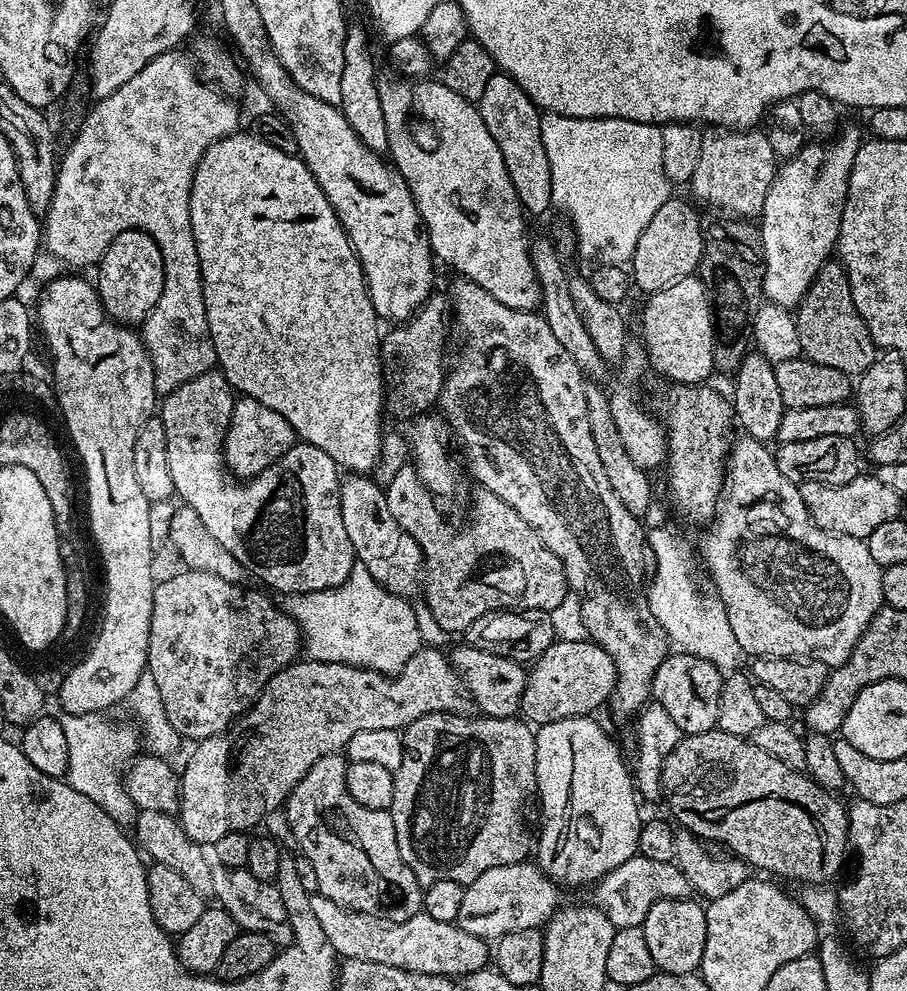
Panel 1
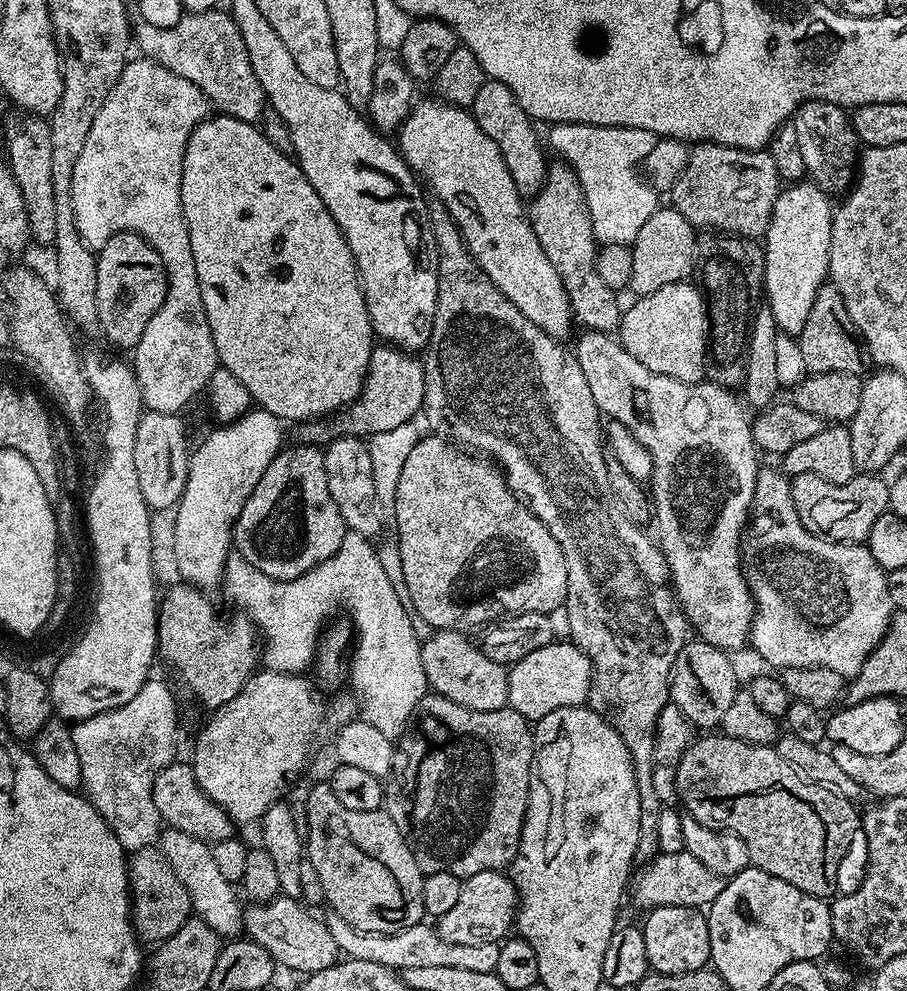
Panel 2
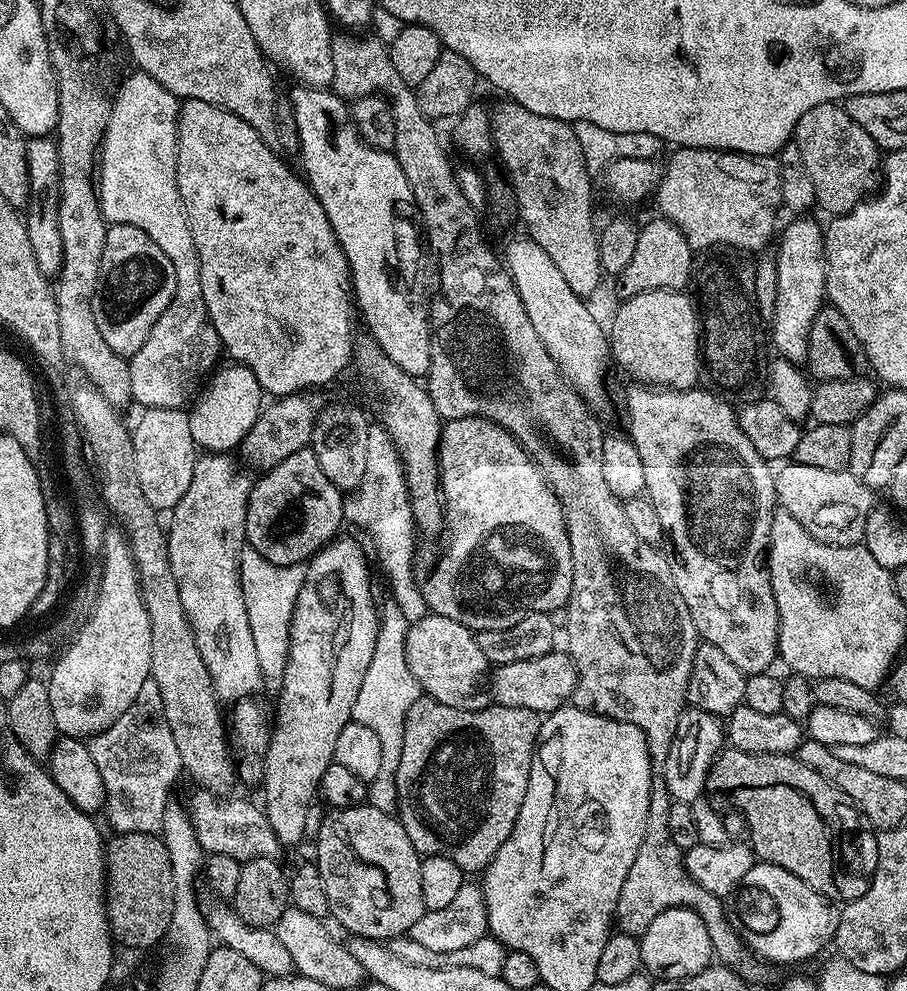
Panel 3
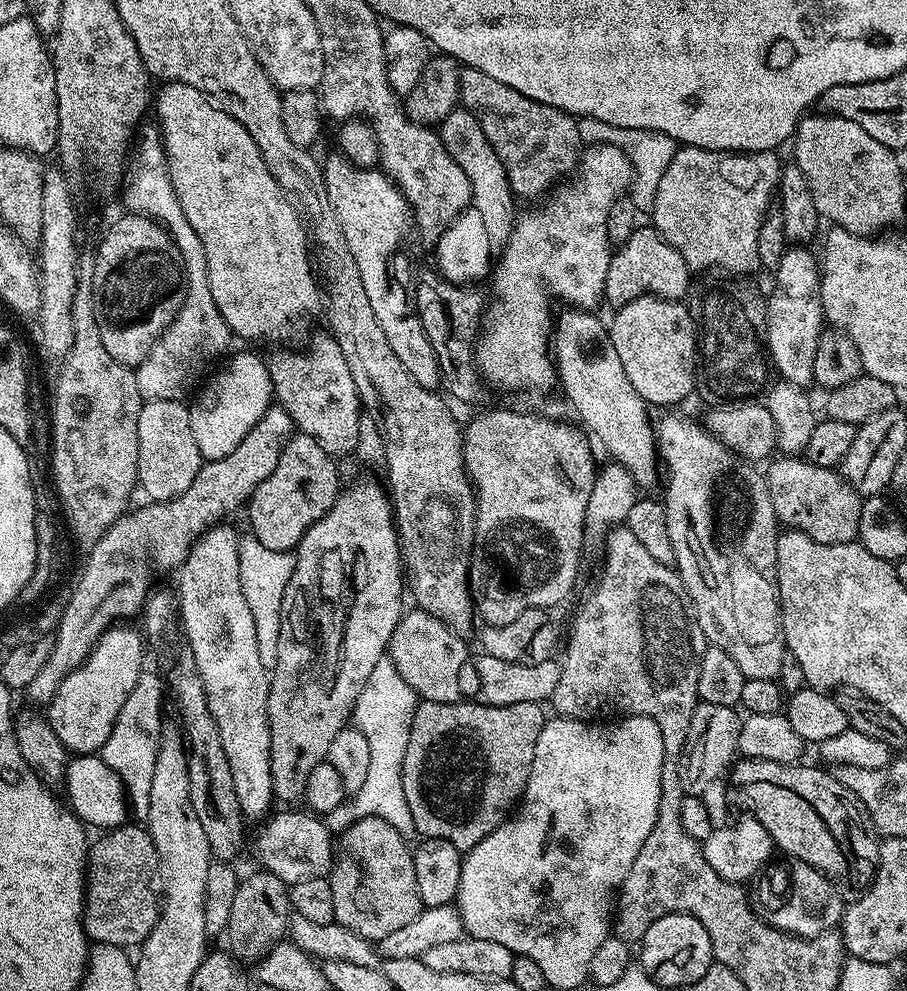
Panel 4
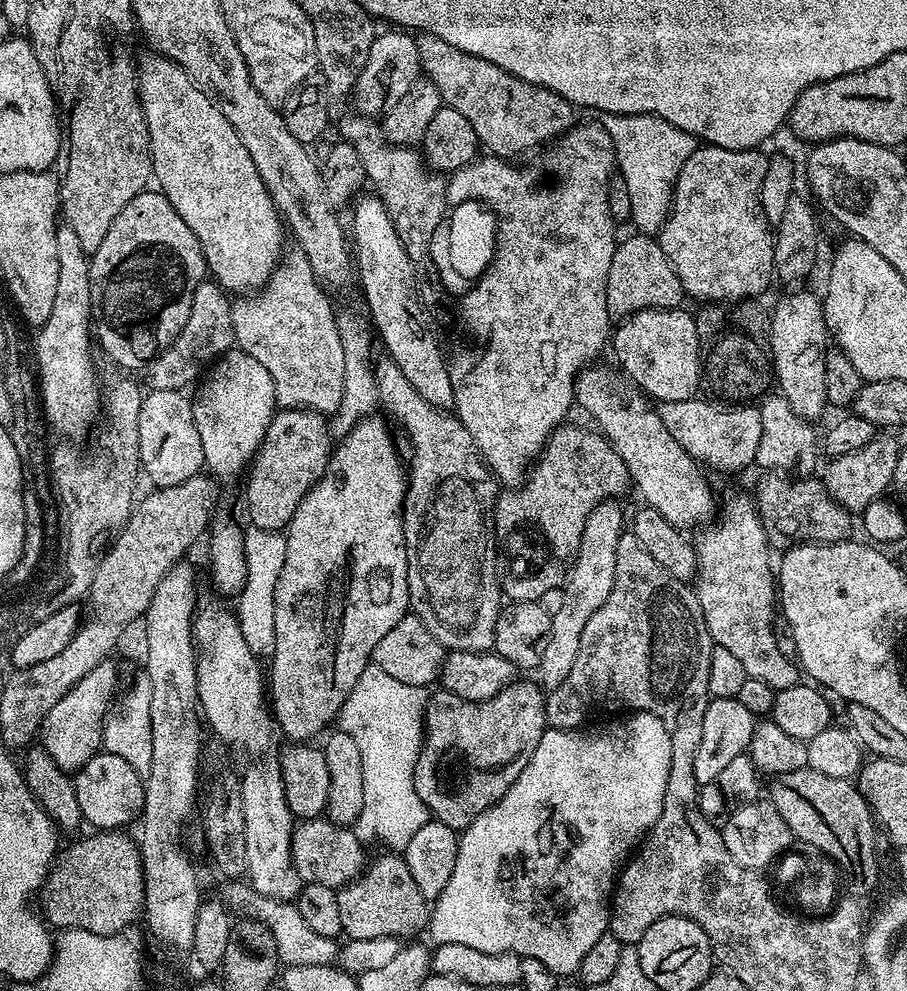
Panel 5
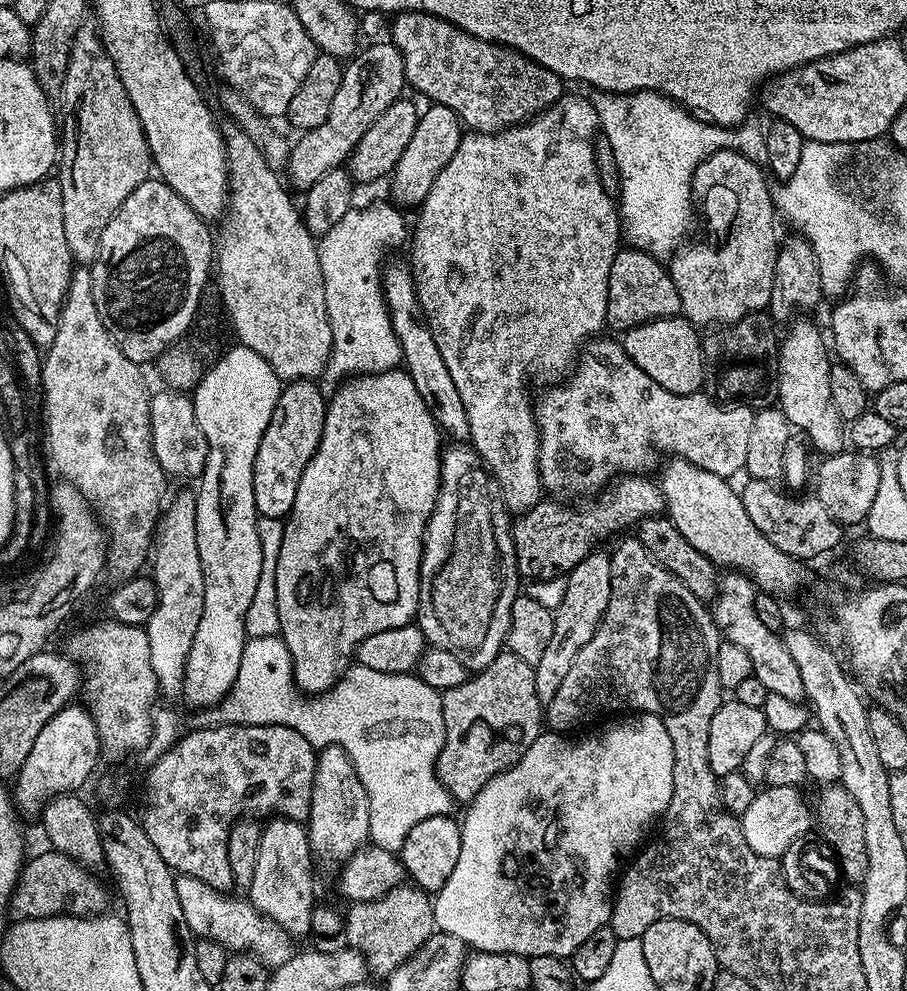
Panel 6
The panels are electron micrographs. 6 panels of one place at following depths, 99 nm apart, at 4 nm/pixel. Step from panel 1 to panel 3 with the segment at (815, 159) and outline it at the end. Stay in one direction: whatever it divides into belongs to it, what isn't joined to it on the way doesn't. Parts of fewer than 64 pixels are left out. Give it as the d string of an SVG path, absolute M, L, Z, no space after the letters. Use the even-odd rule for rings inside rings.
M796 218L793 224L784 228L780 245L774 248L778 266L778 296L774 316L770 321L770 340L776 343L781 357L793 362L808 359L810 326L820 308L826 304L826 250L824 249L824 228L816 225L812 218Z

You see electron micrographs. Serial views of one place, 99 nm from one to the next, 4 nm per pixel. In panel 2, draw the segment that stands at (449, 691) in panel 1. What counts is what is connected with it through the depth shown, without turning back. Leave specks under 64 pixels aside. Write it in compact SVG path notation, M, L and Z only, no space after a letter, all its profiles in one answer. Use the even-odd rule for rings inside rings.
M267 670L257 671L255 674L250 677L246 683L242 686L242 690L238 690L238 694L234 694L234 698L230 698L230 702L226 702L220 708L215 709L211 713L212 716L208 720L208 725L200 732L200 737L196 740L196 749L192 752L192 757L190 757L190 763L192 766L192 773L194 778L198 782L198 786L206 795L211 798L222 809L228 817L234 821L237 825L248 824L251 820L254 822L259 821L261 816L265 811L272 805L275 805L277 801L281 798L280 791L288 784L288 779L291 776L296 776L304 767L308 764L308 759L312 756L312 751L323 742L324 739L335 737L337 731L343 727L344 724L349 724L353 718L357 715L358 704L351 695L348 696L336 696L332 700L332 708L330 705L324 701L325 693L321 691L319 687L311 679L307 680L306 677L300 676L301 674L293 674L291 672L270 672Z

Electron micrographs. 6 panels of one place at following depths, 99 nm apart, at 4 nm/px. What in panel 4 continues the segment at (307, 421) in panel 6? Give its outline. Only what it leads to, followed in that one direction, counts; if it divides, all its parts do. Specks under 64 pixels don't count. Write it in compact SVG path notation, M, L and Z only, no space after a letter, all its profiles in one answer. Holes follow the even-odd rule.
M294 434L288 439L278 458L278 466L274 466L274 474L254 490L246 505L251 535L256 536L266 550L292 552L306 530L310 530L310 526L334 506L342 491L336 464L334 457L326 454L314 438Z

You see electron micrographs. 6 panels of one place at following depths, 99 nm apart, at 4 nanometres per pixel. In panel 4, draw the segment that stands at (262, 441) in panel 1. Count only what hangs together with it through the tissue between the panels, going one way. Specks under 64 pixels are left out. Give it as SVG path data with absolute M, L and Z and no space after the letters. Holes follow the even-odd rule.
M220 522L203 532L194 542L194 546L188 551L188 557L178 569L180 575L180 592L178 591L178 620L184 623L184 636L188 639L187 651L191 652L198 674L202 678L202 686L206 690L206 702L210 706L210 714L214 714L214 722L218 726L218 734L222 738L222 750L226 750L226 762L230 762L230 774L234 777L234 794L238 794L238 806L245 817L260 816L264 818L269 815L274 795L272 790L271 762L270 762L270 722L268 721L268 681L270 679L269 669L262 666L258 656L257 631L254 630L253 615L250 614L249 604L242 592L241 579L238 574L238 554L240 536L238 532L228 525L228 522Z

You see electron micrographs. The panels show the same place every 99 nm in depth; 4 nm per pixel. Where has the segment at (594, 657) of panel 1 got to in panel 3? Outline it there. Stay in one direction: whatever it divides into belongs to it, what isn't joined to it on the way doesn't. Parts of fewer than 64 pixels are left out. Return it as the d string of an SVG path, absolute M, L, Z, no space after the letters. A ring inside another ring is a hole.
M564 650L547 652L542 654L542 658L526 658L526 662L499 665L491 676L490 696L495 703L537 714L547 714L555 708L565 707L576 688L576 667L572 657Z

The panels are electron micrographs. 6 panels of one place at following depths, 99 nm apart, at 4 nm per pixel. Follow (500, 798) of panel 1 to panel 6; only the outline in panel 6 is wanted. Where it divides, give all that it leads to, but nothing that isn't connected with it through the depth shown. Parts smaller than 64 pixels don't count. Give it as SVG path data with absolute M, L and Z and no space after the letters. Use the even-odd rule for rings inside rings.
M501 650L490 666L477 671L462 686L443 689L446 734L438 754L436 777L453 801L471 802L486 782L517 764L542 735L546 712L538 698L538 686L534 686L535 673L535 667L522 662L518 654Z

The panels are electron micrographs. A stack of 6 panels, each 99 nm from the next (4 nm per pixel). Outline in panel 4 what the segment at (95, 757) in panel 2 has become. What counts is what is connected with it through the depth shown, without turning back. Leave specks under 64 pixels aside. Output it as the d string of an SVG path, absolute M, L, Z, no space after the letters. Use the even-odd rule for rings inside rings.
M146 668L140 672L134 690L127 696L125 706L119 711L115 720L114 730L103 744L100 755L108 766L124 784L125 795L128 797L129 809L138 820L147 819L150 806L151 779L154 778L154 765L157 761L161 730L164 725L162 718L162 698L165 699L163 679Z

